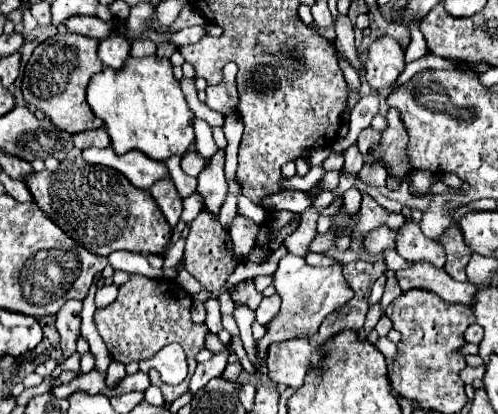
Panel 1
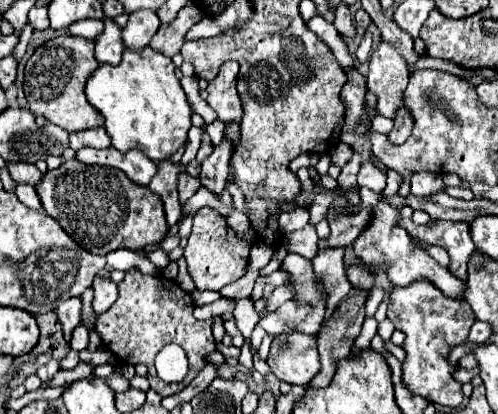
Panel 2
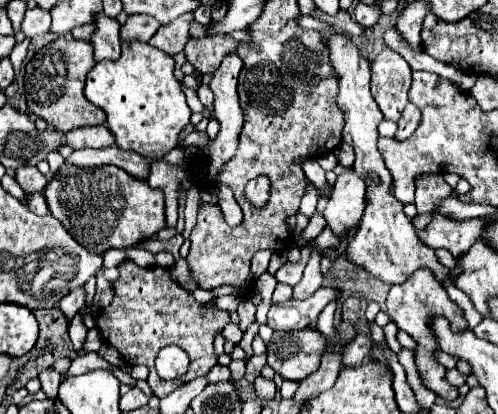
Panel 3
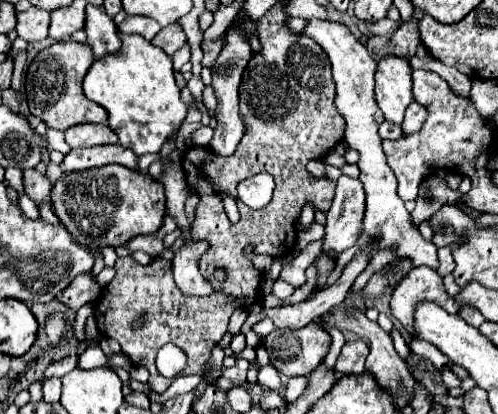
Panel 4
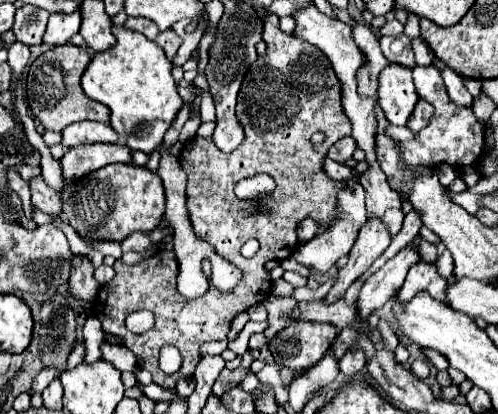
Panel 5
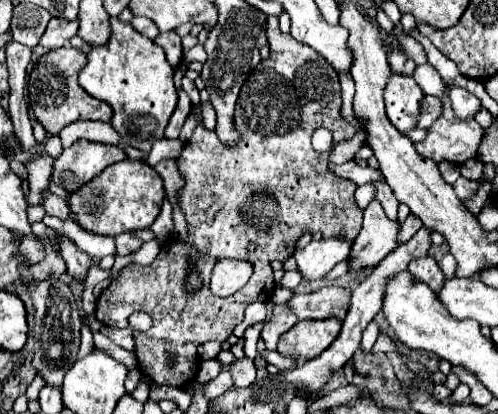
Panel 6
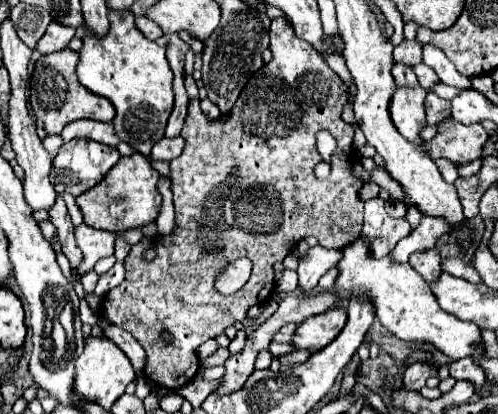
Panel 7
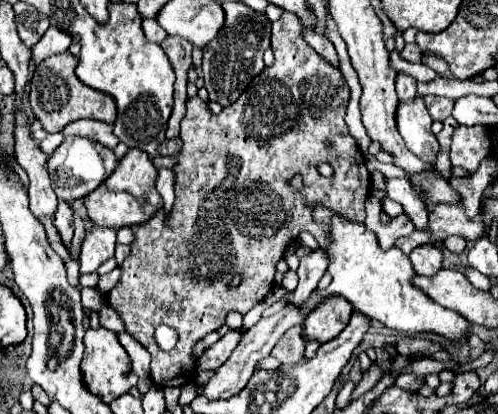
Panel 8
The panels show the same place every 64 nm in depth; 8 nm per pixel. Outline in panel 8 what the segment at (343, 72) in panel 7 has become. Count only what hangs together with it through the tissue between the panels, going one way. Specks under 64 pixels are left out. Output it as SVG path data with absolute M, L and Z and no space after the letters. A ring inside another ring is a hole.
M304 32L304 40L306 40L312 48L316 48L316 52L318 52L322 58L326 58L332 66L340 68L340 58L338 58L338 54L336 54L336 50L334 50L334 46L332 46L330 40L320 38L320 36L312 34L312 32Z

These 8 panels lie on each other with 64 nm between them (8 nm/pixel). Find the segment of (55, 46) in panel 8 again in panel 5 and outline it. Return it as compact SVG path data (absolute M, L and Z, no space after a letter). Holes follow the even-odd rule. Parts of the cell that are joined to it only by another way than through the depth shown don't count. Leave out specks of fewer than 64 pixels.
M80 6L72 14L50 14L44 42L50 46L60 46L70 42L70 38L80 30Z

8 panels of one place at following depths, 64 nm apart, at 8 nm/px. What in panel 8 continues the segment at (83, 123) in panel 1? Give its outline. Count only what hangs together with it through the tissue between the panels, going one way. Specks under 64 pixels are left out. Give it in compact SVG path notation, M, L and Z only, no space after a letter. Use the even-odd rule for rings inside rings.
M62 52L50 56L48 60L42 60L34 70L30 82L30 106L46 132L62 132L66 124L80 118L94 118L106 124L112 124L116 120L116 102L110 96L84 86L74 74L76 62L76 56L72 56L70 52Z

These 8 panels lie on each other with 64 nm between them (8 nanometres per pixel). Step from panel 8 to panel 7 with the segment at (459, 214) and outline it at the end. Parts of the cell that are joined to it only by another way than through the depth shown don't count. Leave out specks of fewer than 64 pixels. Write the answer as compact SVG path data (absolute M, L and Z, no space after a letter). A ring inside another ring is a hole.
M422 218L420 220L420 226L416 230L412 230L406 238L402 238L396 248L390 252L392 260L396 260L398 264L404 264L408 262L410 254L412 252L422 252L422 250L430 250L436 246L436 240L442 236L442 234L448 234L452 232L452 226L442 220L442 218Z

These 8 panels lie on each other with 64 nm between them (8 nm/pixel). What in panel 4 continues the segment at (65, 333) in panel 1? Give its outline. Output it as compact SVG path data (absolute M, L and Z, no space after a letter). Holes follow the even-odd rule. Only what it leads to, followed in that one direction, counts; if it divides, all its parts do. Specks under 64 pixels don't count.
M80 274L76 280L64 290L60 302L70 310L78 310L80 306L96 300L100 296L100 286L92 280L90 274Z

